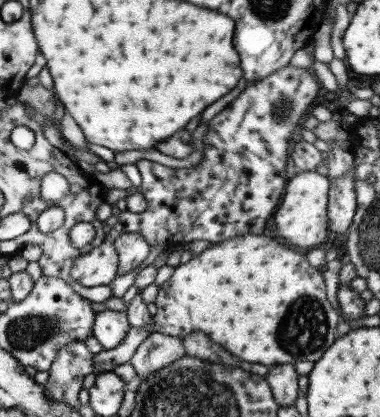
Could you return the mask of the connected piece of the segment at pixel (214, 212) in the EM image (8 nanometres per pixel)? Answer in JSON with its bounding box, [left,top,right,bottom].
[70,65,321,298]

